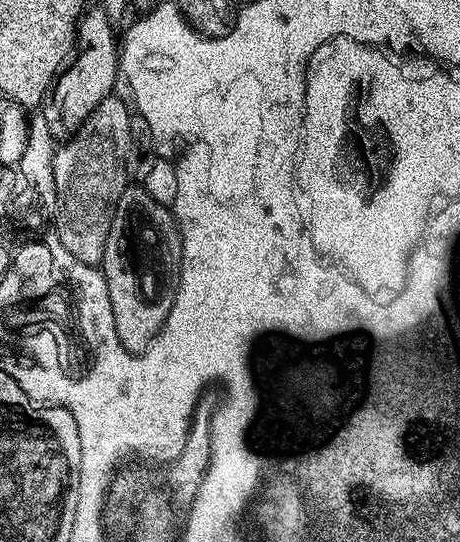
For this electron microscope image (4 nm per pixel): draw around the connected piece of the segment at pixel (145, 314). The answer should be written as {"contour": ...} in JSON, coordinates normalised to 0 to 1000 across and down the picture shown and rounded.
{"contour":[[[280,341],[252,376],[237,434],[230,435],[222,496],[239,546],[239,568],[243,576],[287,576],[287,638],[278,644],[278,651],[289,657],[302,657],[328,640],[333,627],[357,603],[361,583],[383,552],[387,498],[380,489],[348,491],[346,518],[352,522],[352,541],[346,546],[343,539],[296,535],[296,524],[291,524],[291,517],[330,515],[326,506],[296,506],[317,491],[320,478],[324,494],[343,489],[341,478],[324,469],[330,463],[322,461],[380,463],[385,459],[385,441],[354,439],[346,421],[339,419],[357,400],[367,400],[367,395],[367,382],[359,375],[335,369],[335,362],[326,362],[311,341]]]}

